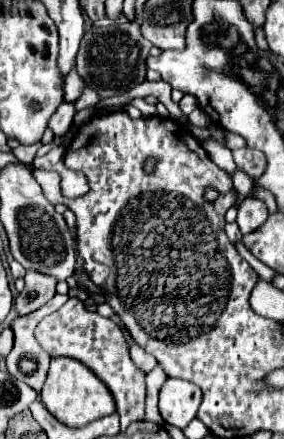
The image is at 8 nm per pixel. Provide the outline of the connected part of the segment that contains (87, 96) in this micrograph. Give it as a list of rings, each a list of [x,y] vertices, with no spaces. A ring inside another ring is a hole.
[[[85,87],[83,93],[81,93],[81,97],[75,101],[75,109],[81,111],[81,109],[85,109],[85,107],[95,107],[99,101],[101,101],[101,99],[99,99],[97,91],[93,91],[91,87]]]

